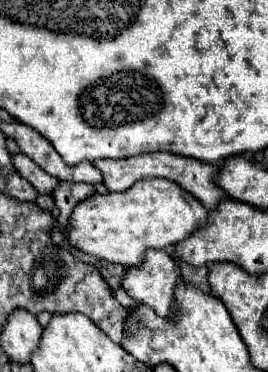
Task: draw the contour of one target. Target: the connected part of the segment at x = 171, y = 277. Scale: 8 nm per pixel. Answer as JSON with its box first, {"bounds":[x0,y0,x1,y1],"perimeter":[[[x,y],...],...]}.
{"bounds":[121,250,179,316],"perimeter":[[[147,250],[143,264],[137,268],[127,268],[121,288],[141,304],[151,306],[159,316],[171,316],[171,306],[175,302],[173,290],[179,282],[179,272],[175,262],[165,250]]]}

